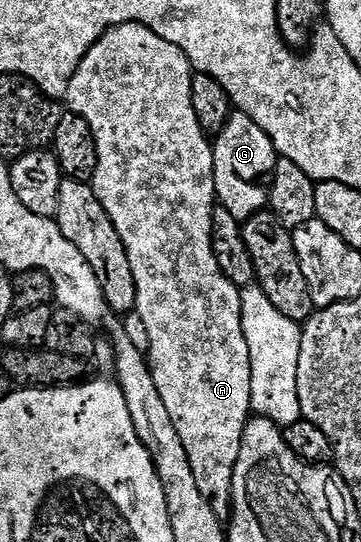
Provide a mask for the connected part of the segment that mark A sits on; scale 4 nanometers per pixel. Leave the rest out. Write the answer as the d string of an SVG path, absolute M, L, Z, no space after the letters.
M127 23L112 27L86 53L86 57L78 65L74 77L68 82L66 107L71 114L82 117L86 125L94 133L94 141L98 149L98 169L94 173L91 185L98 201L102 201L102 209L114 221L114 229L118 229L118 237L122 237L122 245L126 245L126 253L130 257L130 269L134 269L134 285L136 286L136 310L146 325L150 336L150 349L146 358L152 369L154 385L162 402L170 412L170 421L174 421L174 429L178 429L178 437L182 437L182 449L186 449L186 457L190 457L190 469L194 469L194 482L197 483L202 497L210 505L217 518L221 521L229 518L232 510L232 482L234 469L238 461L238 453L242 449L244 427L253 414L252 394L250 393L250 345L246 345L246 333L242 333L242 301L241 288L235 287L218 269L218 261L212 248L212 210L218 205L216 186L214 185L214 153L209 136L198 125L198 113L194 113L192 100L192 62L178 49L178 45L170 45L170 41L162 41L158 33L146 29L140 23Z

